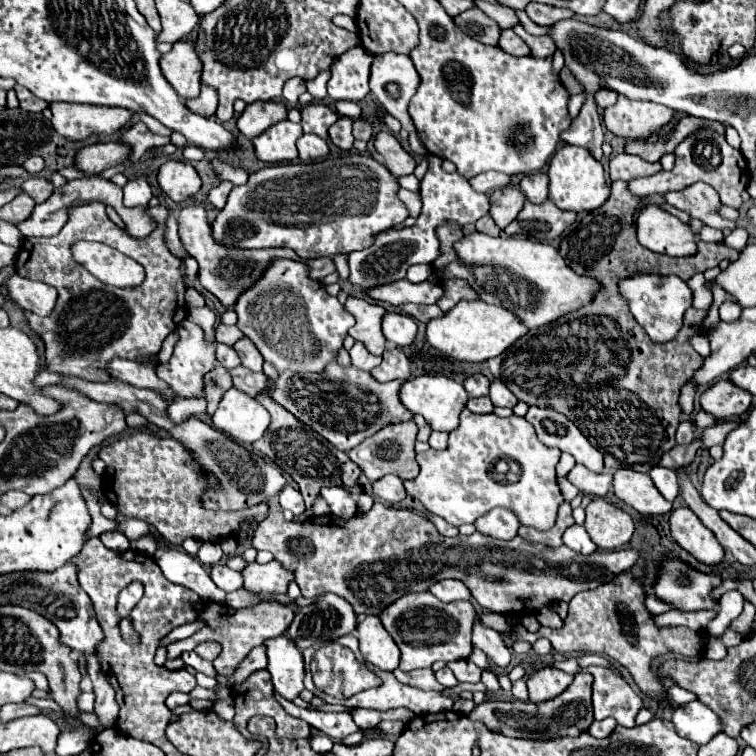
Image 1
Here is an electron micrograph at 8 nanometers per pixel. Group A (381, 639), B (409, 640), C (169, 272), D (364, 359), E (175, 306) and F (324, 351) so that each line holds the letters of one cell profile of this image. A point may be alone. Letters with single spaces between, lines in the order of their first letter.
A
B
C E
D
F

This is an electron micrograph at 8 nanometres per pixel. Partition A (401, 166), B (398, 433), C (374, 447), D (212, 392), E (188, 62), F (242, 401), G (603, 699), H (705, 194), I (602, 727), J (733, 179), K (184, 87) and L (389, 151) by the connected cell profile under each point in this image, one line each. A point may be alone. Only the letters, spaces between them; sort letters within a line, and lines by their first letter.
A L
B C
D
E K
F
G
H
I
J

